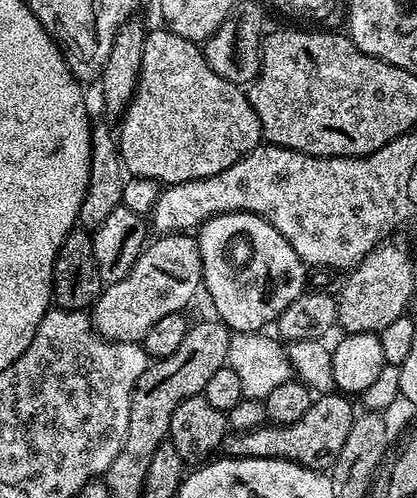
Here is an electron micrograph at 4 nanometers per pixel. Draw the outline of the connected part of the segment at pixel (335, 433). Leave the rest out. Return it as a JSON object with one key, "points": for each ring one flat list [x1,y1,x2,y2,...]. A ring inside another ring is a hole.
{"points":[[317,395,312,401,310,410,298,418,293,424,265,426,249,432,229,434,224,437,222,452,225,457,233,460,246,458,274,458,289,460,304,468,313,468,316,472,331,469,332,463,342,454,342,446,346,442,346,434,350,434,354,409,347,395,336,396]]}

